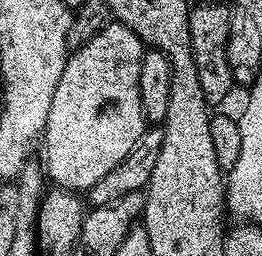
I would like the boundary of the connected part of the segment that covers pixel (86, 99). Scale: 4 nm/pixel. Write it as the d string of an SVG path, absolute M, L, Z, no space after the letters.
M113 19L93 37L84 38L80 44L82 45L78 49L76 46L70 52L63 67L63 75L59 75L59 87L55 87L55 95L51 99L51 111L47 111L47 123L43 134L43 145L45 141L44 172L56 188L70 191L88 191L95 183L99 183L99 179L103 179L103 175L107 175L107 171L112 171L115 168L115 163L127 159L127 151L131 151L131 147L135 147L139 135L143 135L143 131L147 127L139 99L139 67L143 63L143 55L147 48L145 42L139 39L139 35L135 35L135 31L131 31L131 27L127 27L122 21Z

